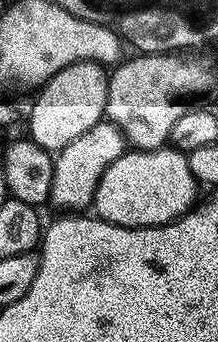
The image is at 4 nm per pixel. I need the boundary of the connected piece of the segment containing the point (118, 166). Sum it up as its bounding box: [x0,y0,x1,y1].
[93,147,201,229]

